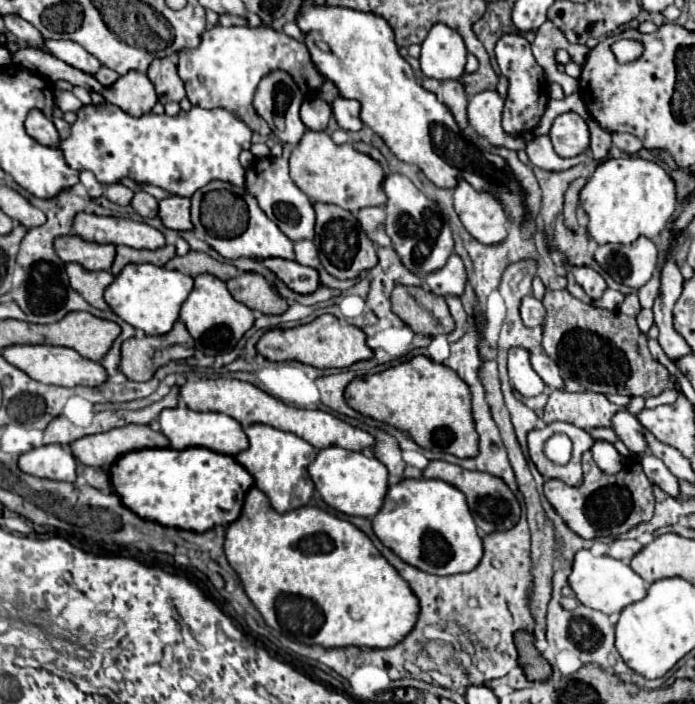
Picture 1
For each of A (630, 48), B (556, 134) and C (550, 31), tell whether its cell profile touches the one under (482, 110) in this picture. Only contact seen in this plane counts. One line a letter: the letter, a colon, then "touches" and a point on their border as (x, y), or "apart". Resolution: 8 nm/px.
A: apart
B: apart
C: apart

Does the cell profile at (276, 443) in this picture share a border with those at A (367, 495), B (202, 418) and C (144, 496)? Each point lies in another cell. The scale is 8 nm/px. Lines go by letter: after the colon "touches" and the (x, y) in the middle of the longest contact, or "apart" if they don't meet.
A: touches (312, 462)
B: touches (248, 443)
C: touches (246, 470)

